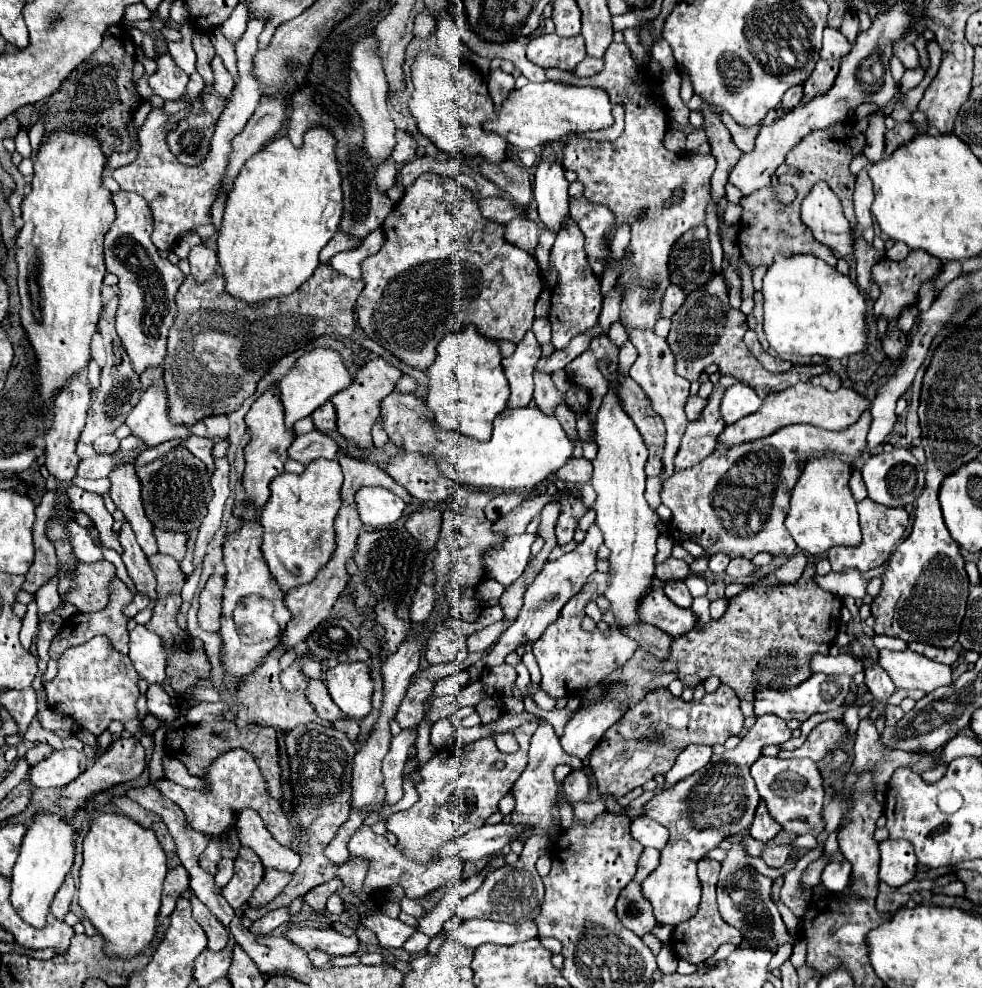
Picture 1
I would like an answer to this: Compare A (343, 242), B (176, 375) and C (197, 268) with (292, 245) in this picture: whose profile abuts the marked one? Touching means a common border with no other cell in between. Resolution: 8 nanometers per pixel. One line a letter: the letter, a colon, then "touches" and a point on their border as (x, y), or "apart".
A: touches (327, 244)
B: touches (266, 299)
C: touches (217, 258)

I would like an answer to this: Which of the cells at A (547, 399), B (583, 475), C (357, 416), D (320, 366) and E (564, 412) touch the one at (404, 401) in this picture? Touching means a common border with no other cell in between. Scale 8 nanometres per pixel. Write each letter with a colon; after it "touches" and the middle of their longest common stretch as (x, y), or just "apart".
A: touches (541, 410)
B: touches (563, 466)
C: touches (382, 400)
D: apart
E: touches (566, 433)

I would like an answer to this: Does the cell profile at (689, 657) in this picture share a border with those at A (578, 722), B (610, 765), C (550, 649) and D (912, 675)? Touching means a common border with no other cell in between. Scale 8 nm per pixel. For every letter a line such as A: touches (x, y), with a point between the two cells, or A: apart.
A: touches (612, 698)
B: touches (646, 695)
C: touches (620, 667)
D: apart

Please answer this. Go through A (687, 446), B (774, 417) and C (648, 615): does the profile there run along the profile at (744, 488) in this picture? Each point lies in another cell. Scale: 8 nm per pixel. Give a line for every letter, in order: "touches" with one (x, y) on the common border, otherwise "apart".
A: touches (700, 461)
B: touches (793, 424)
C: apart

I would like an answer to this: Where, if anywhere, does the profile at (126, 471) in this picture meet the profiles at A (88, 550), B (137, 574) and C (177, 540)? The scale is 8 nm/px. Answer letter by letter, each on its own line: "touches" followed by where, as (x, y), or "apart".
A: apart
B: touches (136, 539)
C: touches (155, 539)

